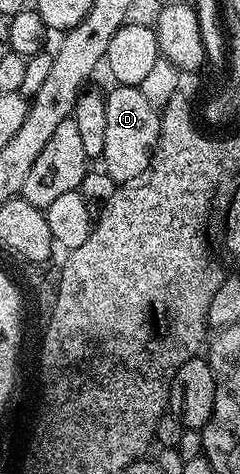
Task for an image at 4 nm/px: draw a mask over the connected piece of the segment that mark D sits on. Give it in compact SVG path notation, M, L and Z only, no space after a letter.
M112 85L111 91L105 94L105 148L101 159L102 169L116 184L133 180L133 176L141 176L145 168L149 168L155 145L159 139L160 111L147 101L138 86Z

